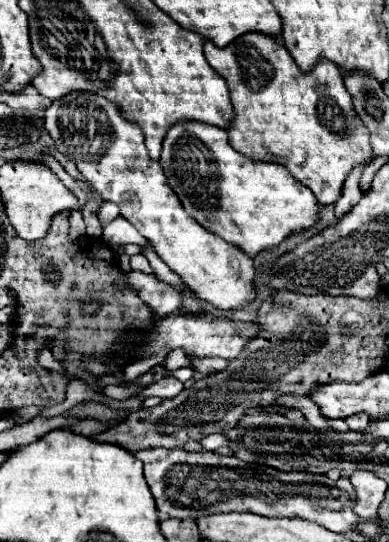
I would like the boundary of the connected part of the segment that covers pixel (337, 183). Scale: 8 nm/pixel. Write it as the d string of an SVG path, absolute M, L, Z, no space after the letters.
M260 32L242 34L226 48L204 42L204 56L208 64L226 80L230 90L234 110L234 118L226 128L230 144L242 154L248 154L256 160L284 164L296 180L300 180L314 192L320 204L334 204L340 196L348 170L352 170L356 162L372 158L372 148L368 146L368 130L364 130L364 124L352 110L352 100L348 90L344 88L342 72L338 70L338 66L322 58L310 72L302 72L292 54L282 46L282 42Z

